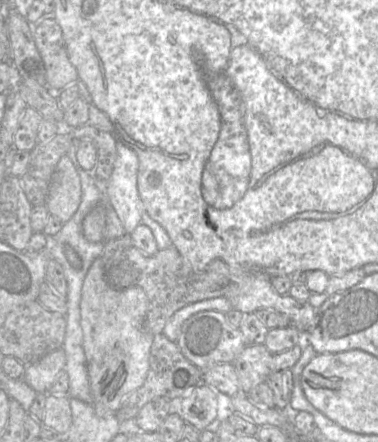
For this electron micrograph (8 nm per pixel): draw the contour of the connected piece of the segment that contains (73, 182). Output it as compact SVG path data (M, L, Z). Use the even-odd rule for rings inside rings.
M66 154L56 166L45 205L49 213L64 224L76 213L81 200L81 179Z

